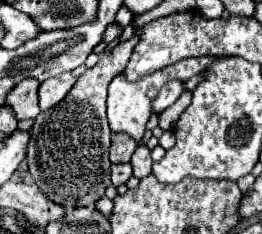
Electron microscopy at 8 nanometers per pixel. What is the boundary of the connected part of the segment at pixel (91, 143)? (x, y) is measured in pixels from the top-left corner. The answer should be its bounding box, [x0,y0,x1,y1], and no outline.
[26,34,140,208]

